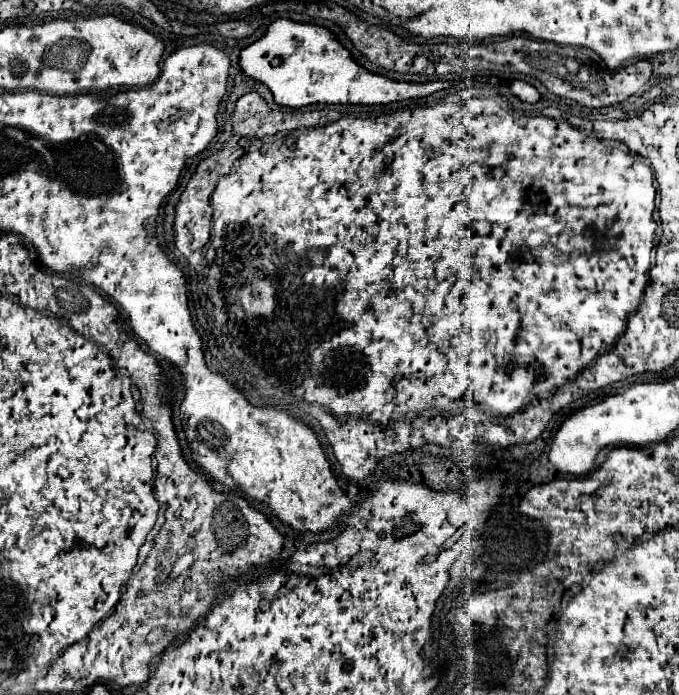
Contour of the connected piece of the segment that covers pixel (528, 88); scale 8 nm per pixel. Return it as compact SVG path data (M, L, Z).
M516 79L516 81L512 81L512 93L520 99L520 101L526 101L526 103L536 103L538 99L540 99L540 93L538 93L538 89L534 87L534 85L530 85L530 83L526 83L526 81L520 81L520 79Z

